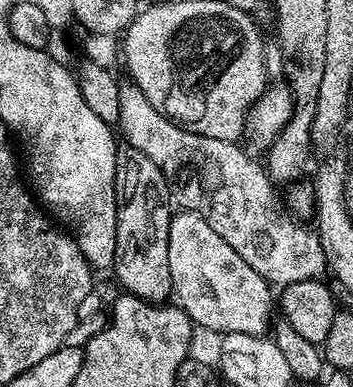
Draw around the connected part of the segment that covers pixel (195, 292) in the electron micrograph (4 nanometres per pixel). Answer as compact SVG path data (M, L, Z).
M185 211L171 216L168 267L175 300L197 328L223 336L248 334L258 337L269 332L274 317L271 286L208 226L206 220Z

